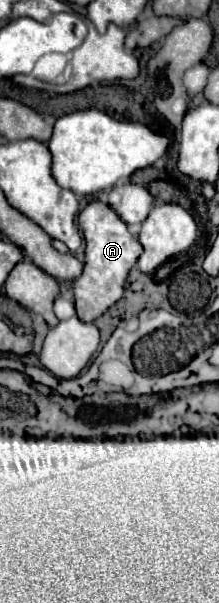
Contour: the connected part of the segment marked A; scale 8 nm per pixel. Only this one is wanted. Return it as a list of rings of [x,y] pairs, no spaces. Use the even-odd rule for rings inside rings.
[[[93,201],[81,211],[79,227],[85,237],[85,267],[79,279],[73,281],[73,295],[79,319],[83,319],[83,323],[89,323],[101,317],[113,303],[123,297],[127,273],[137,263],[143,247],[137,237],[127,231],[127,225],[119,219],[119,215],[101,201]]]

